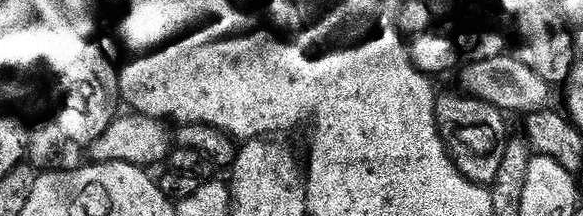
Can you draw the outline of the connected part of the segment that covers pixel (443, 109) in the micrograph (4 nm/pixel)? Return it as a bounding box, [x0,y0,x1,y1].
[437,93,507,187]

